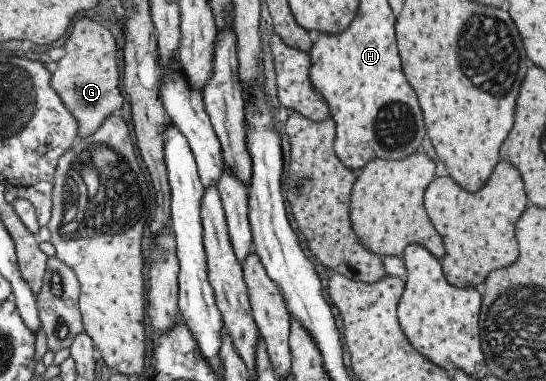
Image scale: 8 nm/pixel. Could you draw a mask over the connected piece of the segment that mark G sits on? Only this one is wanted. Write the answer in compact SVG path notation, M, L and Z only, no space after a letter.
M87 17L75 19L71 28L63 45L64 56L57 61L49 85L76 119L77 136L80 132L89 135L111 115L112 110L120 109L124 100L118 88L120 74L116 66L116 43L108 29Z

